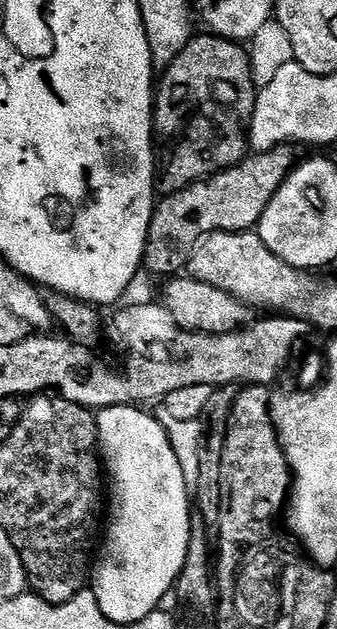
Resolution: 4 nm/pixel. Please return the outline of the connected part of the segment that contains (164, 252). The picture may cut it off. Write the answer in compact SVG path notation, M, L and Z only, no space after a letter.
M281 144L266 152L246 155L245 159L235 166L225 168L214 176L208 176L206 180L195 182L172 196L161 196L156 201L151 226L147 230L144 271L157 278L176 277L188 265L189 253L197 245L199 238L209 236L212 232L247 232L256 229L258 222L263 218L263 210L267 210L271 198L275 198L279 186L283 186L283 182L298 163L299 157L292 151L296 152L290 145Z

